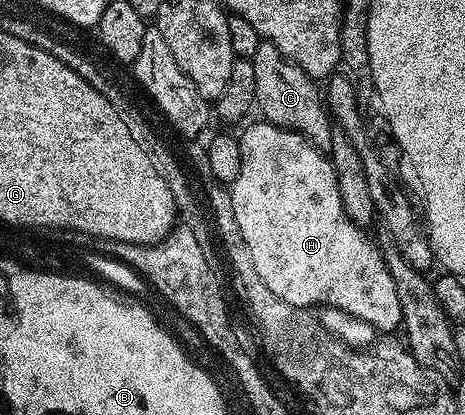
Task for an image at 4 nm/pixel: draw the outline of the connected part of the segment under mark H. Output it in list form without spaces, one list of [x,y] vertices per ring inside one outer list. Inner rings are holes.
[[[259,121],[260,123],[252,123],[244,132],[239,132],[240,148],[242,149],[242,169],[238,169],[238,177],[230,184],[230,190],[233,199],[233,213],[240,221],[243,227],[245,239],[248,239],[250,248],[252,248],[253,258],[256,259],[256,267],[259,267],[259,277],[262,277],[262,285],[266,285],[266,289],[270,289],[277,297],[282,297],[282,301],[286,301],[295,307],[303,307],[305,309],[316,309],[333,307],[334,309],[342,309],[342,313],[348,313],[350,317],[358,317],[358,321],[366,321],[377,333],[392,333],[392,331],[401,326],[404,322],[402,317],[402,305],[398,301],[398,289],[394,277],[390,277],[390,269],[384,260],[384,254],[380,251],[379,246],[375,242],[372,243],[363,235],[361,228],[357,224],[350,221],[350,217],[346,213],[346,209],[342,205],[342,193],[338,187],[338,177],[332,168],[332,160],[321,148],[315,147],[314,144],[305,135],[300,135],[296,131],[291,131],[285,127],[279,127],[267,121]],[[266,167],[300,167],[300,215],[298,217],[270,217],[268,213],[264,213],[264,189],[258,185],[268,183],[268,173],[262,173],[262,169]]]

